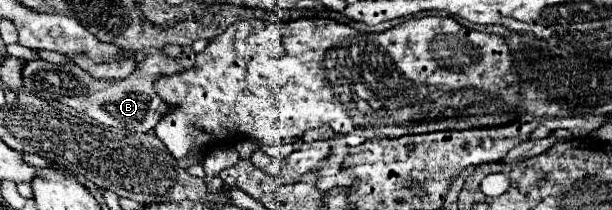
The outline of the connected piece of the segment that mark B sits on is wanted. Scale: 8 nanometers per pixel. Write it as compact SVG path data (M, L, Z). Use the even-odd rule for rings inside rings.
M186 46L182 50L184 50L184 56L180 60L172 60L170 56L158 54L158 52L148 54L128 78L112 80L112 82L96 80L76 64L50 64L46 60L26 60L26 66L22 66L22 82L24 82L24 90L38 94L38 98L60 102L68 108L74 108L94 118L96 122L104 126L122 128L126 132L148 132L156 126L156 122L166 112L170 112L170 104L164 104L158 98L154 90L154 82L160 76L166 76L166 74L172 76L194 66L196 54L192 52L192 48Z

